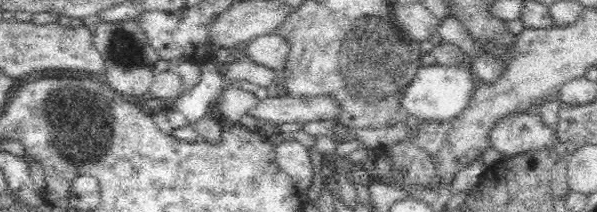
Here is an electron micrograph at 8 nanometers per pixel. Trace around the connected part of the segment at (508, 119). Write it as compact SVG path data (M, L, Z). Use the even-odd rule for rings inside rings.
M525 111L500 117L488 129L487 135L491 148L505 157L545 147L554 149L558 143L555 129L546 126L539 113Z

